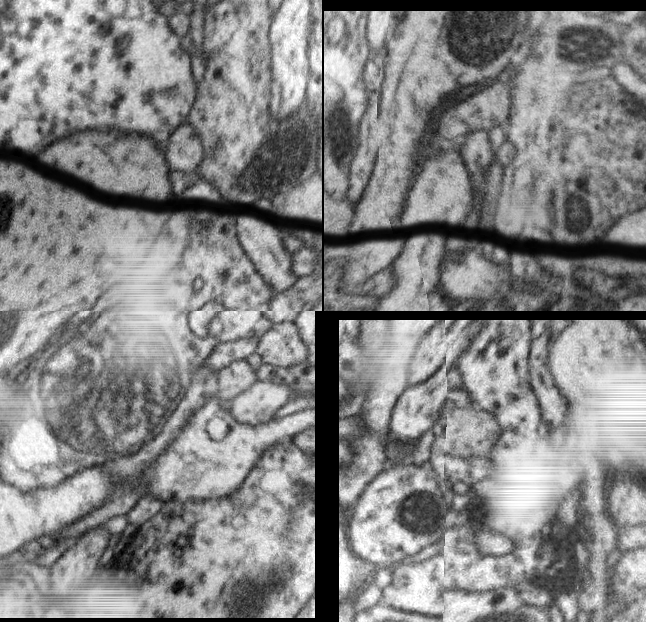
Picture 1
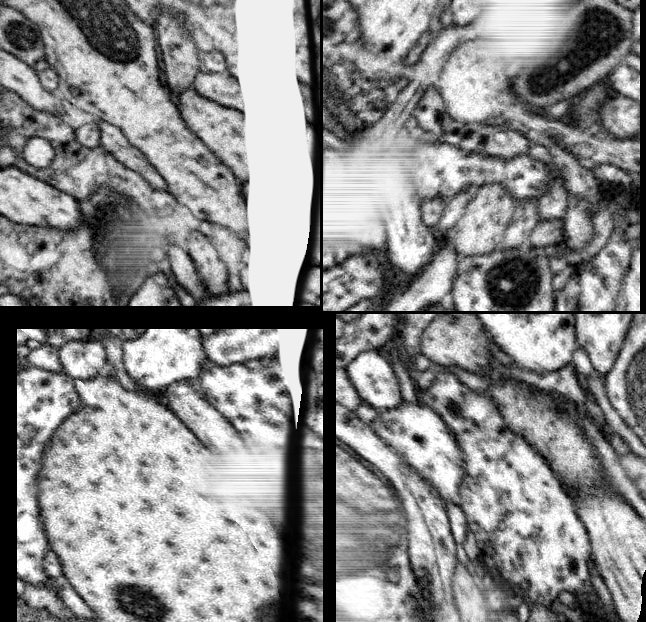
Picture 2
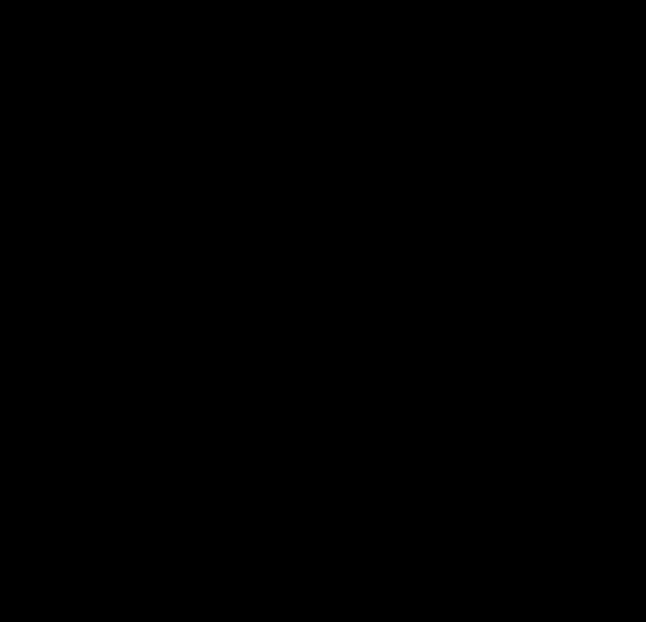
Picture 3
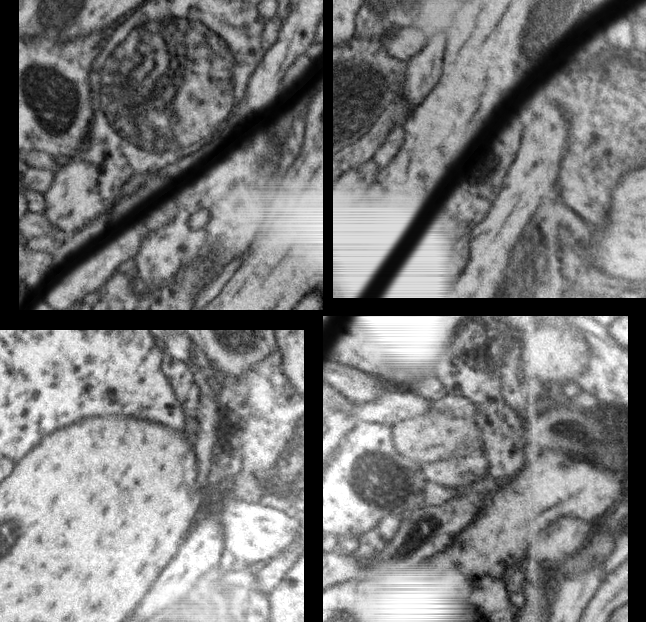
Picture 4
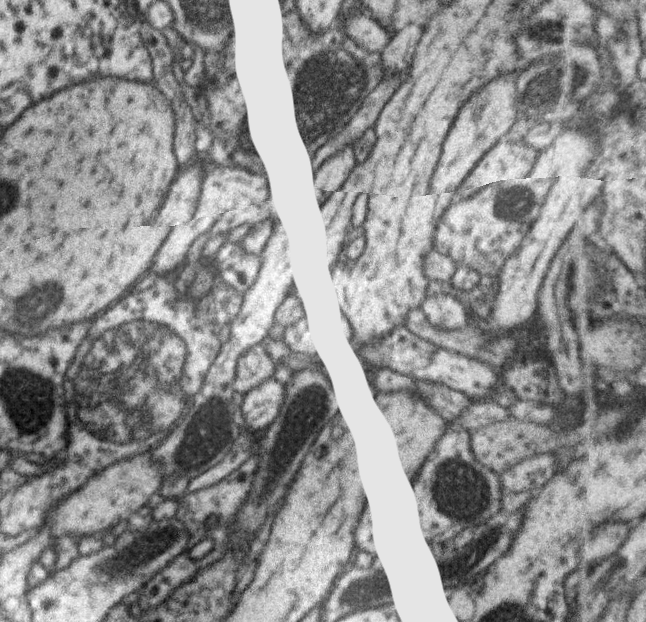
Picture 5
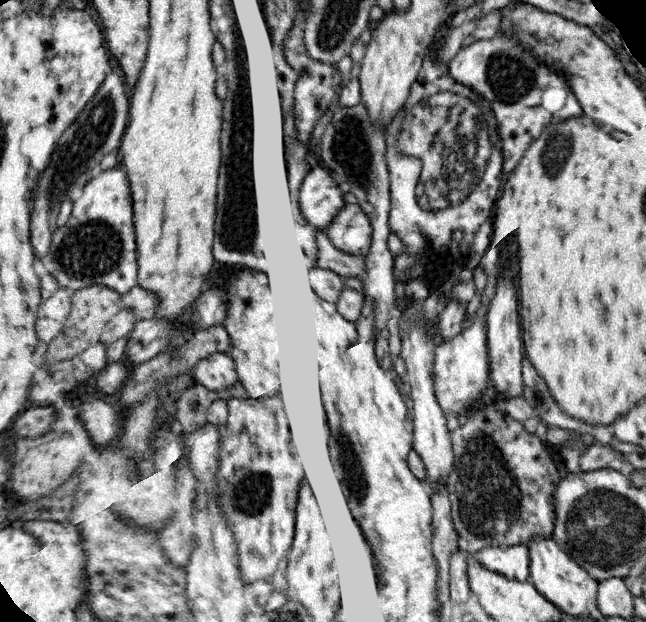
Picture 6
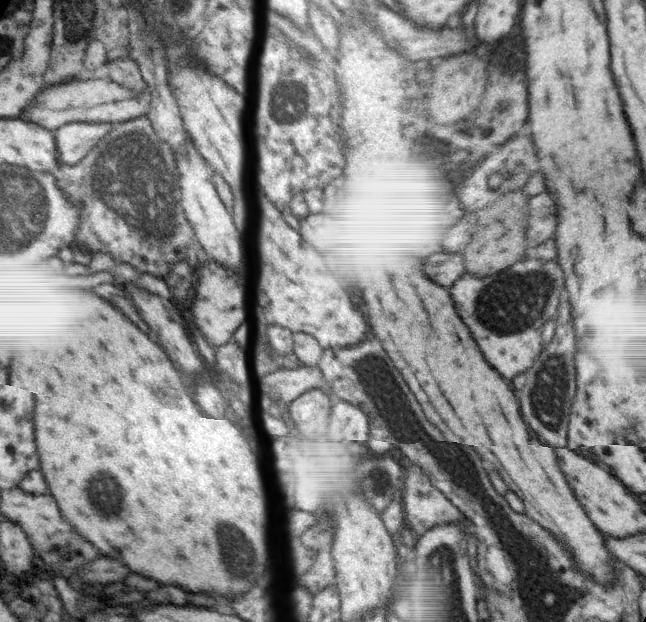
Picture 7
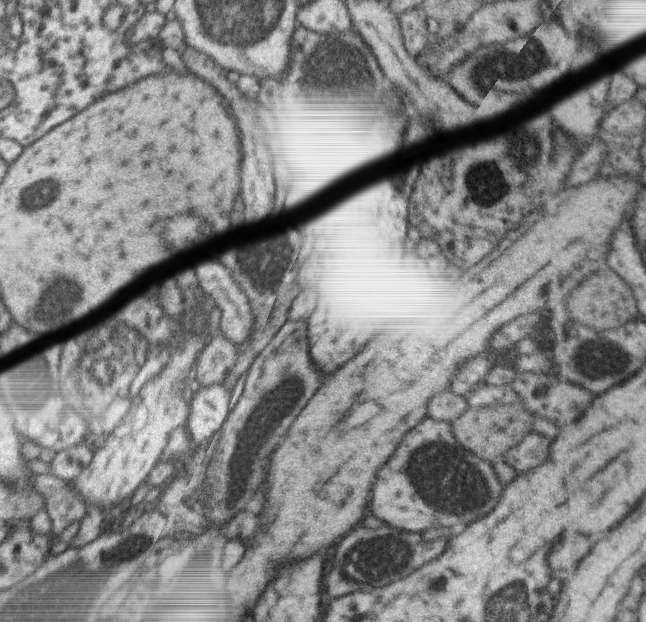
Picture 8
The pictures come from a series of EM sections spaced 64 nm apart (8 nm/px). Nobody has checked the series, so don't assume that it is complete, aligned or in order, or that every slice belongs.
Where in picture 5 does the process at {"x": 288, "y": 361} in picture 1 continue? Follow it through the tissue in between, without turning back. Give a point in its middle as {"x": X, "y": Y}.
{"x": 303, "y": 338}

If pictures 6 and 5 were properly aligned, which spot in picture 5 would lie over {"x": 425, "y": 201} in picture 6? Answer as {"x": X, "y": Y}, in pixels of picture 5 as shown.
{"x": 176, "y": 352}

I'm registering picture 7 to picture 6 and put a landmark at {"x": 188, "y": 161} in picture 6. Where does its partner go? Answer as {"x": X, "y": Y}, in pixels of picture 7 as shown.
{"x": 451, "y": 405}

